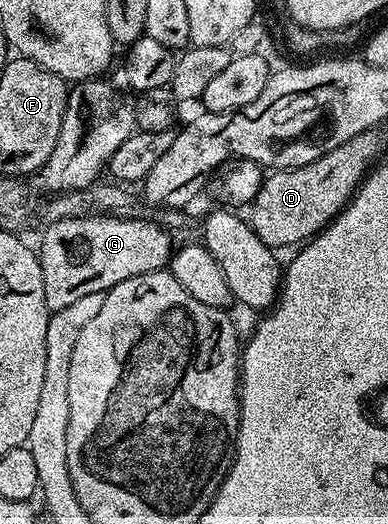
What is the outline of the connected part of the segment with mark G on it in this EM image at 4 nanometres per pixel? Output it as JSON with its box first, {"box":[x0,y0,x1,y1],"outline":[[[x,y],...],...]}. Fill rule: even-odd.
{"box":[38,214,174,312],"outline":[[[90,214],[51,220],[47,226],[38,254],[49,312],[66,309],[89,293],[109,291],[130,277],[167,268],[174,250],[173,236],[152,220]]]}

